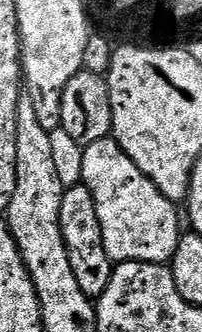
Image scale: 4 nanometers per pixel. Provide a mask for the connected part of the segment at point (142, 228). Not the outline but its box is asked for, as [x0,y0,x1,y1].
[83,137,181,264]

